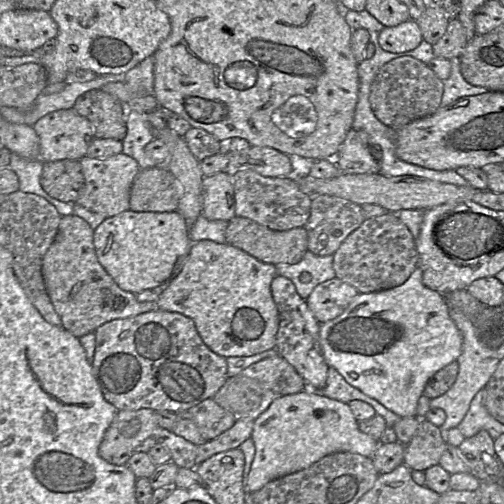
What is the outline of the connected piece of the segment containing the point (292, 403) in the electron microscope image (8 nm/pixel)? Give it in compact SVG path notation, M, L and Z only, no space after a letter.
M306 391L275 399L254 420L250 438L255 445L255 456L246 483L248 493L260 490L274 479L303 470L333 453L351 452L372 458L380 444L361 432L347 403Z

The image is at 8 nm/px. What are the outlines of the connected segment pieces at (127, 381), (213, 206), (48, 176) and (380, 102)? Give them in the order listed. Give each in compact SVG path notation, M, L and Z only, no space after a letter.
M153 310L107 322L95 331L92 370L107 402L118 410L151 409L185 413L200 402L213 398L228 379L226 358L214 353L201 339L194 322L171 311Z
M232 172L204 176L202 180L202 215L209 220L229 221L235 215Z
M80 160L44 162L40 184L51 197L75 204L84 186Z
M400 57L383 65L370 87L370 106L384 125L398 130L410 122L432 115L441 106L444 81L423 62L413 57Z

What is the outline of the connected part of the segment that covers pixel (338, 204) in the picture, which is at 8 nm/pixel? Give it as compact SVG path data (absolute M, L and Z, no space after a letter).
M313 196L310 216L304 226L308 250L319 256L333 255L364 220L358 204L337 196Z

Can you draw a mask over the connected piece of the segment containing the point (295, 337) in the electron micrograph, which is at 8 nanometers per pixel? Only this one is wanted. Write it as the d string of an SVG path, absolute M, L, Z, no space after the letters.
M277 273L271 283L271 292L279 313L276 351L305 380L307 386L316 389L324 388L327 382L329 367L324 360L320 348L320 323L313 316L306 300L301 298L290 279Z

